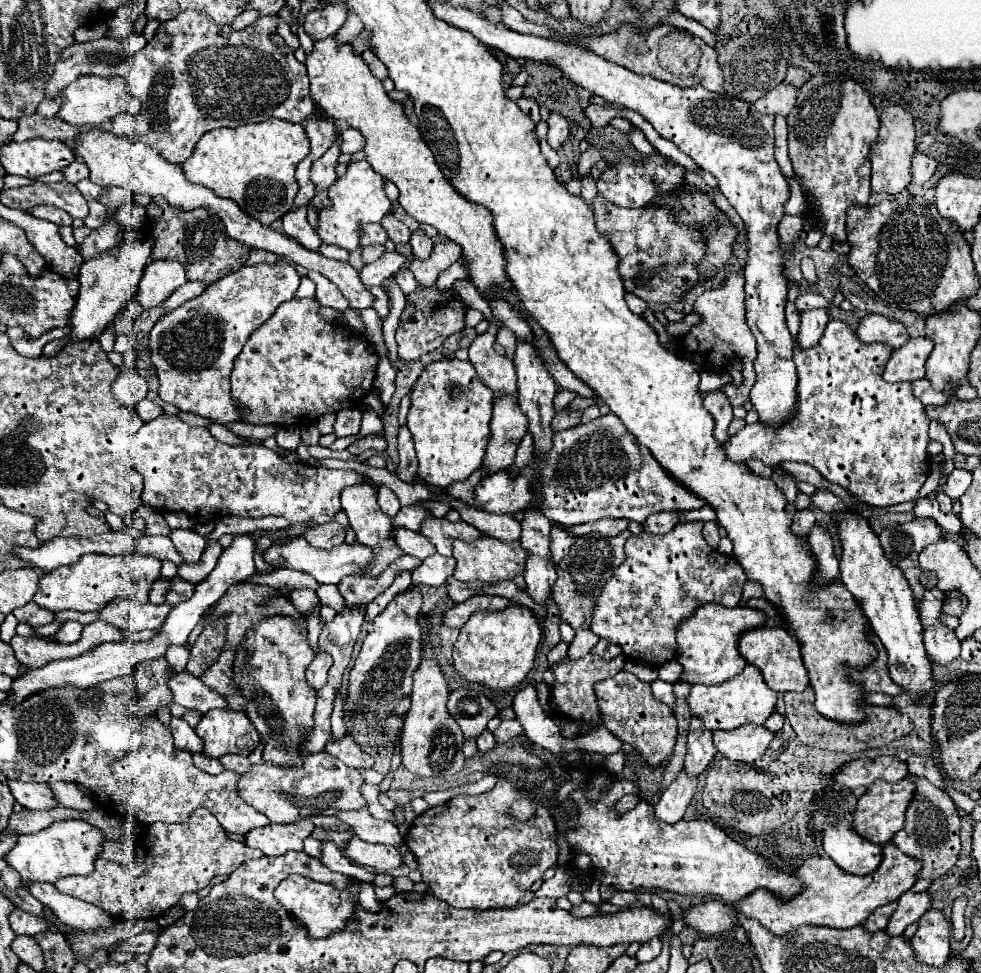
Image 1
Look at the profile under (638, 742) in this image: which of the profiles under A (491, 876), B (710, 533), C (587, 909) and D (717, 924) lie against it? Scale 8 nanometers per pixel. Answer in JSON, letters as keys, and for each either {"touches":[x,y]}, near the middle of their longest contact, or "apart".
{"A":"apart","B":"apart","C":"apart","D":"apart"}

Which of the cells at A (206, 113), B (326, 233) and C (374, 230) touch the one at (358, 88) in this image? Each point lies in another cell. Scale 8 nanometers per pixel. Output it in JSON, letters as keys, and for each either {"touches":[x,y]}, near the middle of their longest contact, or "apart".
{"A":{"touches":[309,87]},"B":{"touches":[375,171]},"C":"apart"}

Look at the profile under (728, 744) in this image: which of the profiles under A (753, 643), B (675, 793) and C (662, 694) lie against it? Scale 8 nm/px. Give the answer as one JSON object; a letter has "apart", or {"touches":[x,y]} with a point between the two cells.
{"A":"apart","B":"apart","C":"apart"}

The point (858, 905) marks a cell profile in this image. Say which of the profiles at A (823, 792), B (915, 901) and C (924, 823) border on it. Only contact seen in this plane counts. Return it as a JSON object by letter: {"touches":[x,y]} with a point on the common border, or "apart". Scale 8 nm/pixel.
{"A":{"touches":[855,873]},"B":{"touches":[903,893]},"C":{"touches":[908,855]}}

